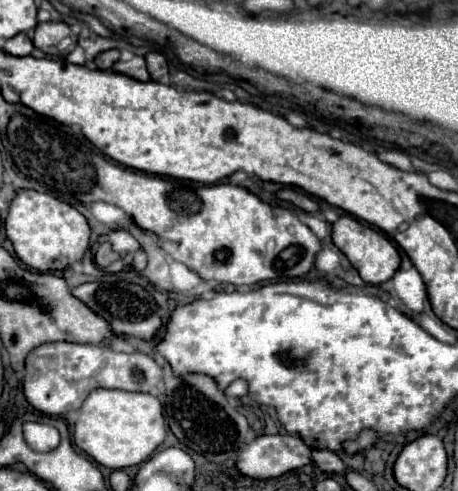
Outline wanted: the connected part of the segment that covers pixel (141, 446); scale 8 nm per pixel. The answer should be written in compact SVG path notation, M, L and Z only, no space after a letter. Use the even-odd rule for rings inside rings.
M92 390L84 406L78 410L74 424L74 444L94 458L100 466L122 470L148 460L148 456L164 442L166 428L162 406L152 394L124 390Z

